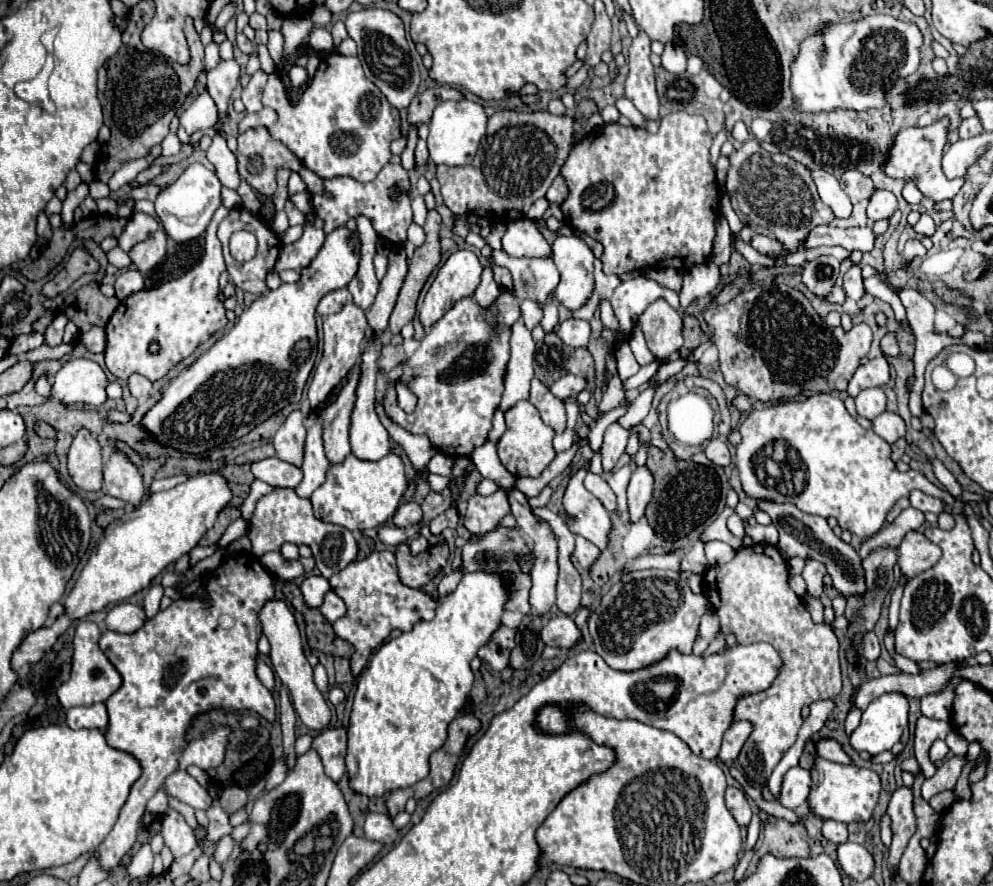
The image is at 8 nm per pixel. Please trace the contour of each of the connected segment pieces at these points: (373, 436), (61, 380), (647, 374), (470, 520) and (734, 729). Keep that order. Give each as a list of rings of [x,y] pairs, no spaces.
[[[368,331],[366,339],[362,343],[362,377],[360,377],[360,385],[356,391],[356,403],[354,403],[354,413],[352,413],[352,425],[350,425],[350,445],[352,445],[352,453],[360,459],[368,459],[368,461],[378,461],[384,455],[390,453],[390,445],[388,445],[388,431],[384,429],[384,425],[380,423],[376,409],[374,409],[374,377],[376,377],[376,361],[380,355],[380,341],[378,337]]]
[[[70,359],[54,375],[52,395],[64,405],[102,405],[108,379],[102,367],[90,359]]]
[[[656,359],[647,366],[641,367],[640,370],[632,377],[623,381],[623,387],[626,390],[638,388],[646,384],[659,370],[663,364],[660,364]]]
[[[498,489],[492,497],[472,495],[462,521],[472,535],[484,535],[492,531],[506,513],[510,513],[510,505],[506,501],[506,493]]]
[[[738,721],[738,723],[732,723],[730,729],[724,733],[724,739],[722,739],[722,747],[720,747],[720,753],[718,753],[718,759],[728,763],[728,761],[734,761],[748,737],[748,733],[752,731],[752,725],[748,725],[748,721]]]

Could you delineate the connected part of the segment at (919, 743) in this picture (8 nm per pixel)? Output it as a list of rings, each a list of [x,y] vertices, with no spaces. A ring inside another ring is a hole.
[[[924,715],[918,717],[914,729],[914,755],[926,777],[932,777],[932,773],[936,773],[936,765],[928,759],[928,749],[936,739],[946,739],[950,729],[952,727],[948,721],[934,721]]]

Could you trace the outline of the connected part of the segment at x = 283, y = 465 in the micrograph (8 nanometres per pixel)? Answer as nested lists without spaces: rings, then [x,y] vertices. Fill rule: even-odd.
[[[278,457],[254,461],[250,469],[256,479],[274,487],[298,487],[298,483],[302,481],[302,471],[286,461],[280,461]]]

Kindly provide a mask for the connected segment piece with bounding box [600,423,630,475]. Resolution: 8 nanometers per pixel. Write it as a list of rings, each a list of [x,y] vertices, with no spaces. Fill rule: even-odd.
[[[610,425],[604,433],[604,443],[602,443],[602,467],[604,467],[604,473],[608,475],[614,465],[618,463],[620,455],[624,453],[624,447],[626,447],[626,441],[630,437],[630,431],[628,429],[622,429],[620,425]]]

